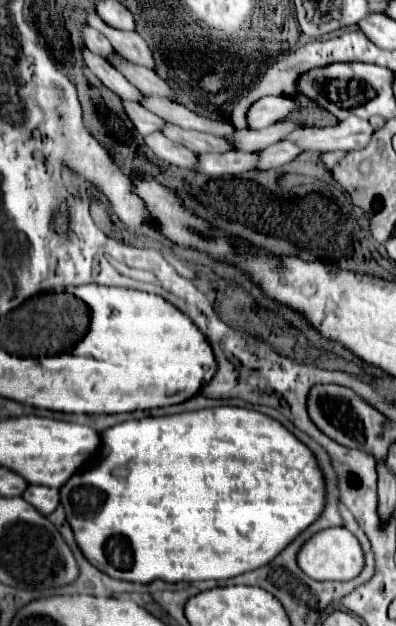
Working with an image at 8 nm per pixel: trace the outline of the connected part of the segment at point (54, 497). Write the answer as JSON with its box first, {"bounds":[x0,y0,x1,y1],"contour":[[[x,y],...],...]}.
{"bounds":[23,485,59,515],"contour":[[[29,485],[29,489],[23,493],[23,499],[27,499],[43,515],[51,515],[59,505],[59,489],[43,487],[43,485]]]}

